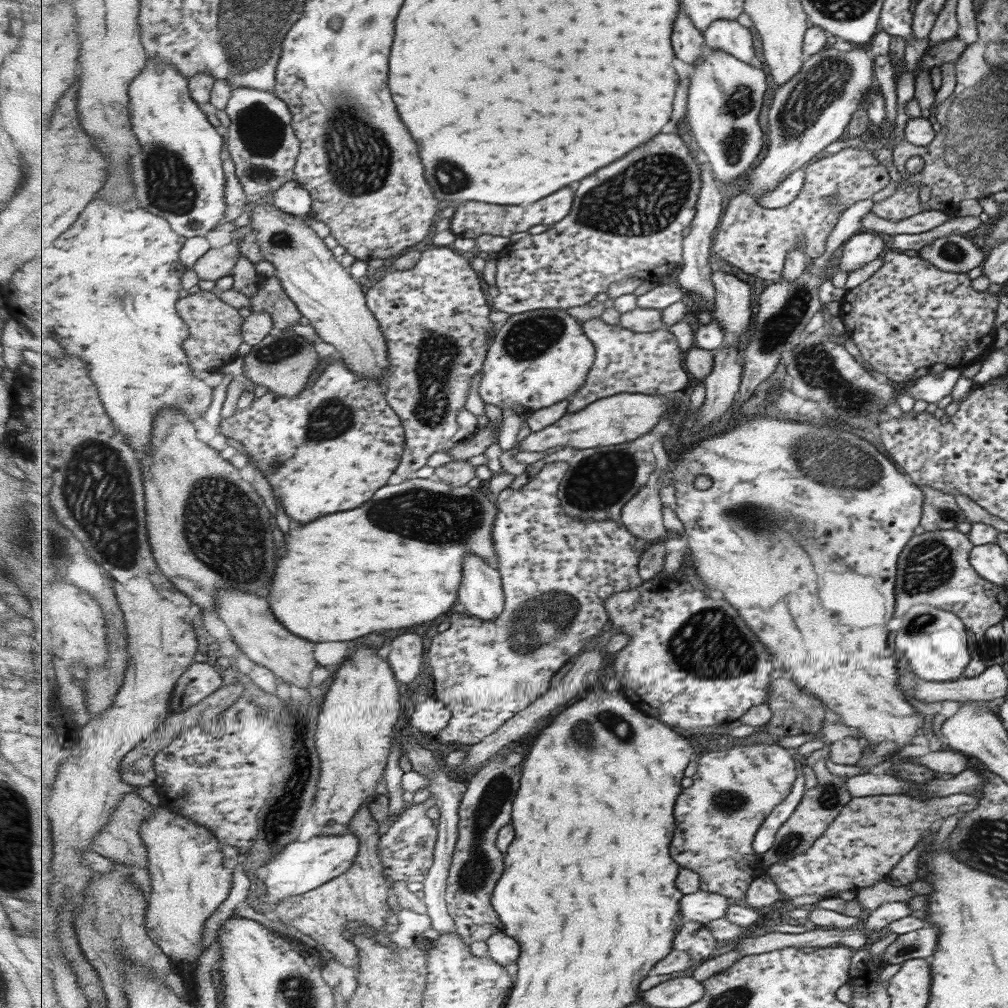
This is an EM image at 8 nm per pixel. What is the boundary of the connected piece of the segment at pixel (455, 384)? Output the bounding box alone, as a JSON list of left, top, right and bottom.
[366,247,498,478]

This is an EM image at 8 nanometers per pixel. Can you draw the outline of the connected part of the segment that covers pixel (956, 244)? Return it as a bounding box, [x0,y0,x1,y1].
[918,235,983,274]

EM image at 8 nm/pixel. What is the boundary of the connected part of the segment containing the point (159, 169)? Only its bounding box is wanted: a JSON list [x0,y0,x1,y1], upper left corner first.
[130,56,227,236]

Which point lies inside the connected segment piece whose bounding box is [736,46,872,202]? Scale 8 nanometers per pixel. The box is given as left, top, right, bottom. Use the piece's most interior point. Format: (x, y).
(808, 113)

